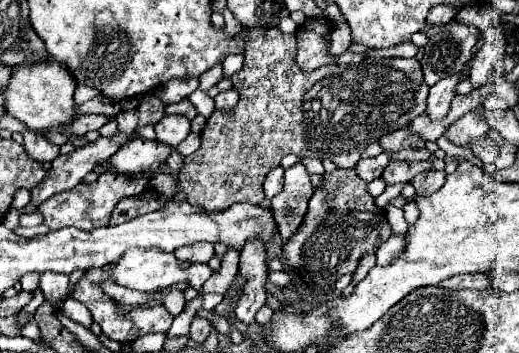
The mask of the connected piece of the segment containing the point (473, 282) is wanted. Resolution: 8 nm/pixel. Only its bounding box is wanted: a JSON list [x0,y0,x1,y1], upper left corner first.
[440,275,498,291]

